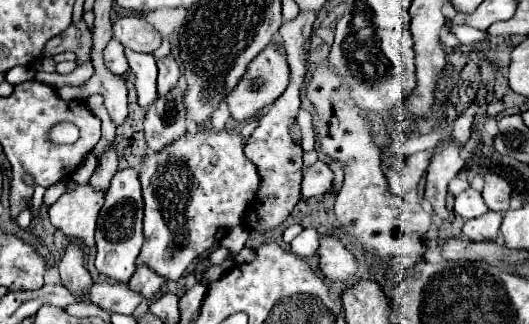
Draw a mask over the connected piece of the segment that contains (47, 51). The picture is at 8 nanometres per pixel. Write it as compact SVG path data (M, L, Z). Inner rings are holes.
M80 19L78 23L72 23L64 33L52 37L52 41L48 41L48 45L44 45L44 55L52 57L56 53L74 51L78 55L78 65L82 65L84 61L88 61L90 47L92 47L90 29L86 27L84 19Z

